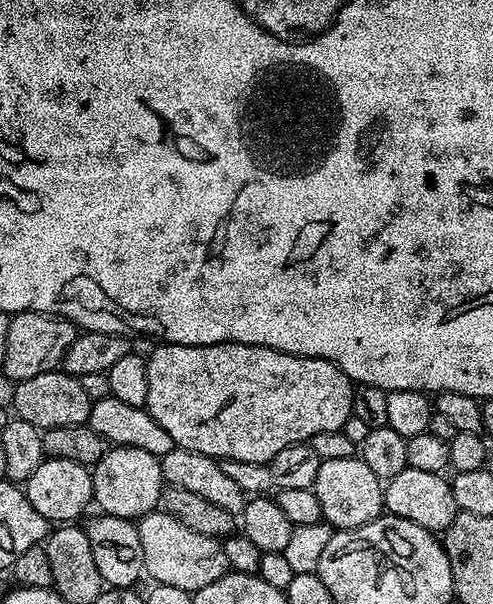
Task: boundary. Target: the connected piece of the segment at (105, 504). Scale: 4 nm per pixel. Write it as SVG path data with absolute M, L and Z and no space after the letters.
M112 447L102 457L102 461L91 468L91 473L93 500L105 515L138 521L160 507L160 495L166 484L159 455L146 453L146 449Z

